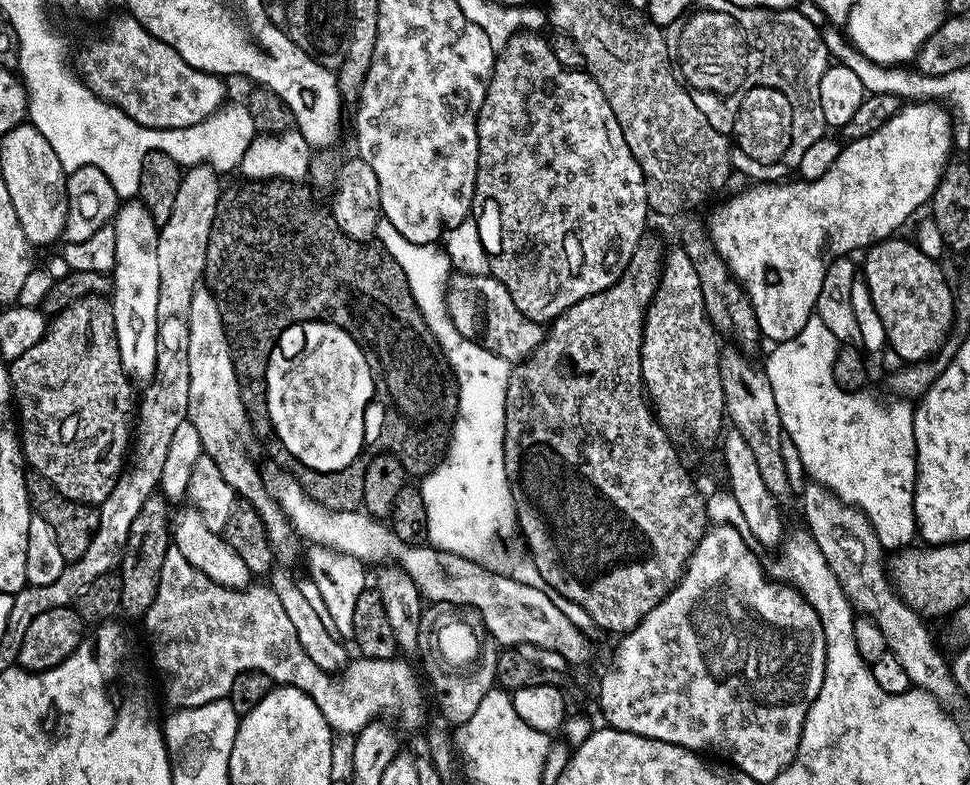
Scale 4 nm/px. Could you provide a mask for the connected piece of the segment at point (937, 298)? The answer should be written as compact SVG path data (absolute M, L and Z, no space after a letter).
M889 238L877 240L863 253L862 277L869 288L873 299L874 310L878 310L878 318L882 318L882 326L886 326L887 347L900 356L901 361L913 362L925 360L935 355L942 346L948 332L952 328L954 288L944 277L944 272L937 261L922 254L922 250L911 239Z

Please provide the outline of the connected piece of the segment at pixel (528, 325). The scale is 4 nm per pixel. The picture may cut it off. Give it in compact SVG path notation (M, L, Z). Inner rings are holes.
M453 273L448 282L447 310L454 326L458 326L466 339L476 341L509 362L526 359L546 335L545 325L539 320L526 318L526 314L514 306L510 290L506 290L506 286L490 274L472 276Z

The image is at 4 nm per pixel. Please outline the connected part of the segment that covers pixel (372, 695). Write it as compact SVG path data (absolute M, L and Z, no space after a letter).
M175 546L169 547L166 558L162 562L162 574L158 578L158 594L154 594L154 602L150 606L150 610L144 613L142 623L144 623L145 630L148 631L148 644L152 647L152 660L156 663L157 670L164 675L164 696L173 704L171 706L173 709L197 708L198 706L206 706L206 702L225 699L230 686L234 682L234 678L238 678L238 674L243 672L265 672L277 685L297 688L305 692L310 698L314 698L314 706L318 706L318 710L322 710L322 718L326 718L326 722L332 728L333 733L358 733L367 724L372 723L373 720L381 719L385 715L383 712L392 712L395 708L400 711L400 716L404 719L406 727L420 728L423 726L424 692L420 689L420 680L416 677L415 670L403 660L404 658L395 660L353 659L348 667L339 673L338 679L340 681L336 681L337 677L333 673L322 670L322 666L317 666L310 658L310 654L306 654L306 650L302 650L302 642L298 642L298 634L294 634L294 625L290 623L290 617L287 616L278 594L274 594L274 590L267 583L260 583L264 582L252 582L246 588L227 588L208 578L202 570L190 566L190 562L186 562L186 558L182 558L182 550L178 550Z

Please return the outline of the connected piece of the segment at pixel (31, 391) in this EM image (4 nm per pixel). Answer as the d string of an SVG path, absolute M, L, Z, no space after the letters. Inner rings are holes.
M91 296L90 298L82 298L55 313L47 321L44 336L41 340L34 342L34 346L30 346L30 350L26 350L26 354L22 354L17 360L11 361L10 375L12 377L14 408L18 413L18 435L27 467L31 471L45 476L63 496L74 502L82 502L93 506L99 506L102 502L106 502L110 490L116 484L117 477L120 476L122 467L125 465L126 454L124 458L124 451L127 448L129 451L130 433L134 428L134 398L132 402L132 387L134 387L134 384L127 370L122 366L122 358L118 354L118 342L114 330L114 314L112 313L111 303L105 297Z

